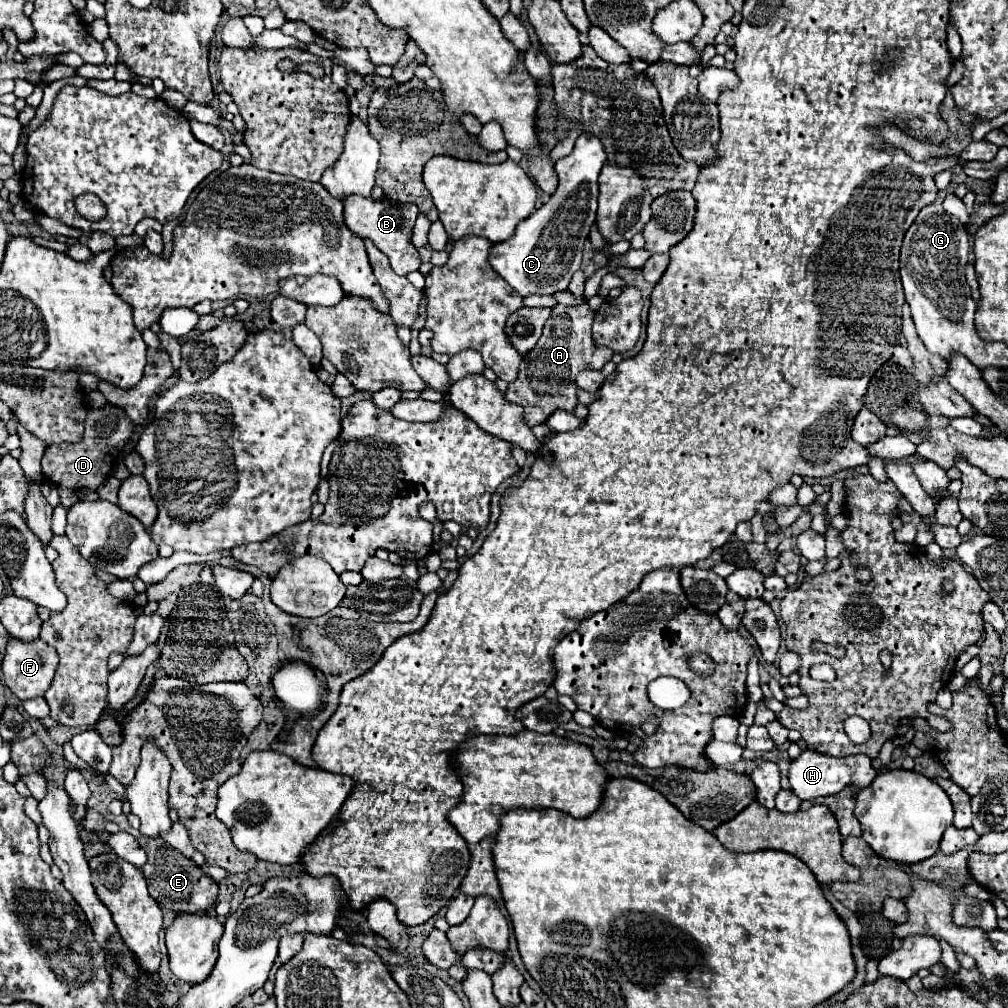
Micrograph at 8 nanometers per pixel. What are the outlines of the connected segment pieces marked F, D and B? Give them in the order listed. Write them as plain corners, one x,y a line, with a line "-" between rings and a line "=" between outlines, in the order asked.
16,638
8,640
4,662
2,662
2,674
4,674
4,682
8,684
8,688
20,700
44,696
44,692
50,688
56,666
58,666
58,652
52,646
44,644
42,640
34,640
34,642
22,642
=
106,404
104,408
88,408
84,438
76,444
54,444
48,446
42,458
42,474
56,486
78,490
78,488
98,488
112,470
112,462
126,446
134,432
134,422
126,416
122,408
=
348,196
348,200
344,200
346,226
354,234
358,234
360,238
370,238
376,244
376,248
382,250
388,256
392,270
400,276
406,276
408,272
414,272
414,270
420,268
418,250
410,242
416,216
418,216
418,206
394,202
390,198
374,200
374,198
362,198
362,196

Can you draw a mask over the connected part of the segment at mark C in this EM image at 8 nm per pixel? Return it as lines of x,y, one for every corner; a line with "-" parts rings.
578,136
572,154
556,162
560,178
552,198
518,224
514,236
490,248
492,268
520,294
552,294
566,290
572,274
580,268
582,248
596,218
598,206
598,174
606,154
596,136

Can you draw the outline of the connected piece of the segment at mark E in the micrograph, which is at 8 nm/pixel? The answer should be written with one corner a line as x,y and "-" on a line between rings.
138,838
140,846
148,854
148,862
144,864
142,872
148,880
148,892
158,900
160,906
174,910
176,914
204,914
210,906
214,906
218,884
214,884
192,860
186,860
180,852
174,852
170,844
166,844
162,838

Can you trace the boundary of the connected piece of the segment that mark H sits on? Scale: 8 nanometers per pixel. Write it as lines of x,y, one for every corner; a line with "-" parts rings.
806,748
802,750
802,754
796,758
796,760
790,760
790,768
788,768
788,780
790,780
790,786
794,790
796,796
800,796
800,800
814,800
814,798
820,798
820,796
832,796
840,790
844,790
846,786
858,786
856,790
860,788
866,788
874,778
876,778
876,770
872,766
872,760
864,754
856,754
856,756
830,756
830,754
820,754
818,750
814,748

